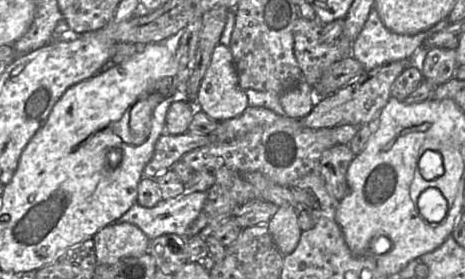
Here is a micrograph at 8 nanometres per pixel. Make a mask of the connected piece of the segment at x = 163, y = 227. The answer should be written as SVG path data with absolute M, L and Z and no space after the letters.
M187 191L175 198L162 199L151 208L135 202L118 222L137 226L150 241L171 233L187 237L187 230L200 214L206 199L207 192Z

